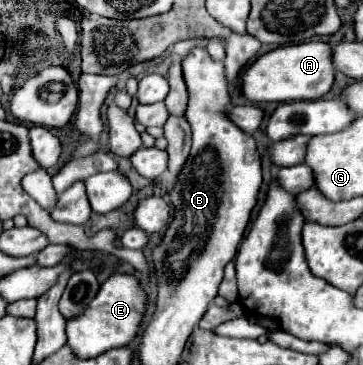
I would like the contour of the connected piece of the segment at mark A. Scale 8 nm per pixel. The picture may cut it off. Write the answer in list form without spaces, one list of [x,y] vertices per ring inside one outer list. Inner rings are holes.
[[[309,41],[289,47],[277,47],[259,57],[243,73],[243,95],[253,103],[285,103],[301,99],[319,99],[331,91],[335,81],[333,67],[333,45],[323,41]]]

